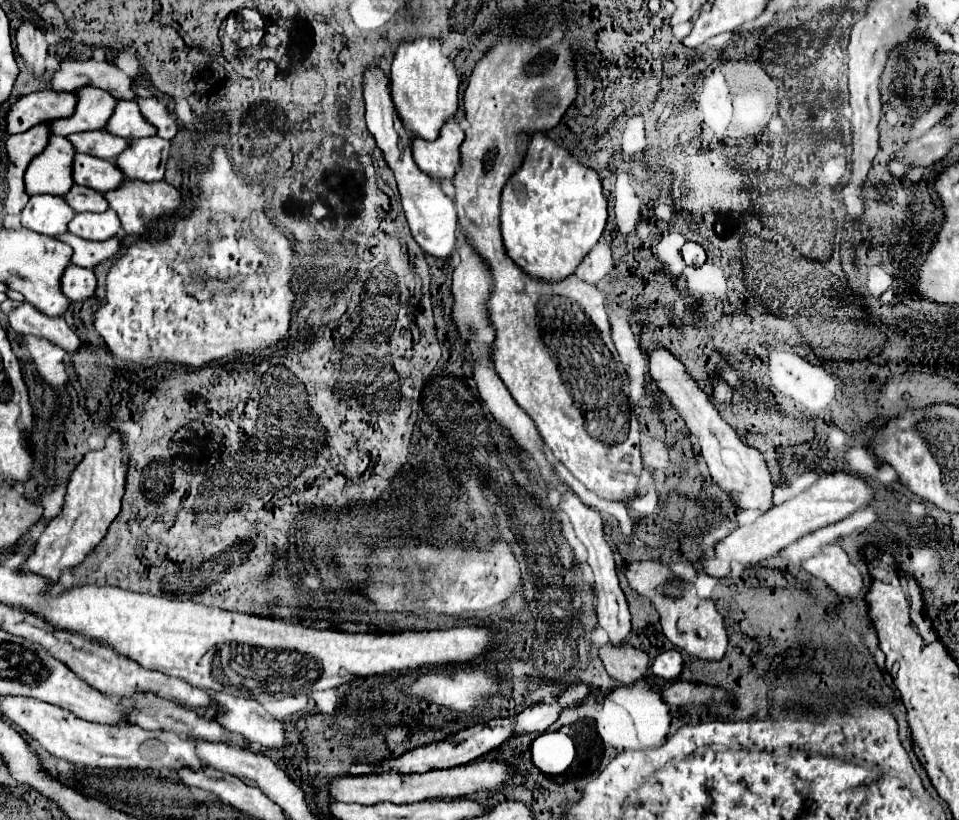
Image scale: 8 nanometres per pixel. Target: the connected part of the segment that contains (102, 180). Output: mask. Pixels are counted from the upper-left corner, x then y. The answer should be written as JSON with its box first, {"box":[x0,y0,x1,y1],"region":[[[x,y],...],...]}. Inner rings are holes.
{"box":[74,154,124,194],"region":[[[76,154],[76,158],[74,158],[74,182],[106,194],[106,192],[122,186],[124,174],[110,160],[98,160],[94,156]]]}

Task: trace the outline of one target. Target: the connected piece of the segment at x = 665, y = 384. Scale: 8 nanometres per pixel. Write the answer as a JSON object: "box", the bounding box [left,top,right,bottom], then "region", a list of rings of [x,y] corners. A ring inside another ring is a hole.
{"box":[646,344,772,510],"region":[[[654,344],[646,350],[648,356],[648,374],[658,390],[668,398],[672,408],[680,414],[686,422],[692,436],[698,438],[702,448],[702,456],[708,464],[710,476],[720,484],[724,492],[728,492],[740,508],[754,508],[754,510],[768,510],[772,506],[772,476],[762,460],[762,454],[742,442],[742,436],[722,420],[718,410],[712,406],[708,394],[696,384],[696,380],[688,374],[686,366],[662,344]]]}

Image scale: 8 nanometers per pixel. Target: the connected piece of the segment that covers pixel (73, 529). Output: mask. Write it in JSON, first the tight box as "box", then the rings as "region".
{"box":[20,430,128,582],"region":[[[112,430],[106,436],[106,444],[102,450],[90,450],[84,460],[72,472],[68,492],[64,498],[64,506],[60,514],[44,528],[38,538],[34,552],[20,566],[26,572],[38,574],[50,582],[58,582],[64,570],[72,570],[80,566],[104,540],[110,522],[120,512],[120,500],[126,486],[128,462],[124,462],[126,446],[122,434]]]}

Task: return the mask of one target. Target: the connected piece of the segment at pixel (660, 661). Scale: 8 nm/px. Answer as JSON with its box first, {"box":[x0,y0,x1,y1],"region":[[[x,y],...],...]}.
{"box":[652,650,684,680],"region":[[[668,650],[668,652],[662,652],[662,654],[656,656],[654,666],[652,666],[652,672],[658,678],[674,680],[674,678],[680,676],[682,666],[684,666],[684,660],[682,660],[680,652],[678,650]]]}

